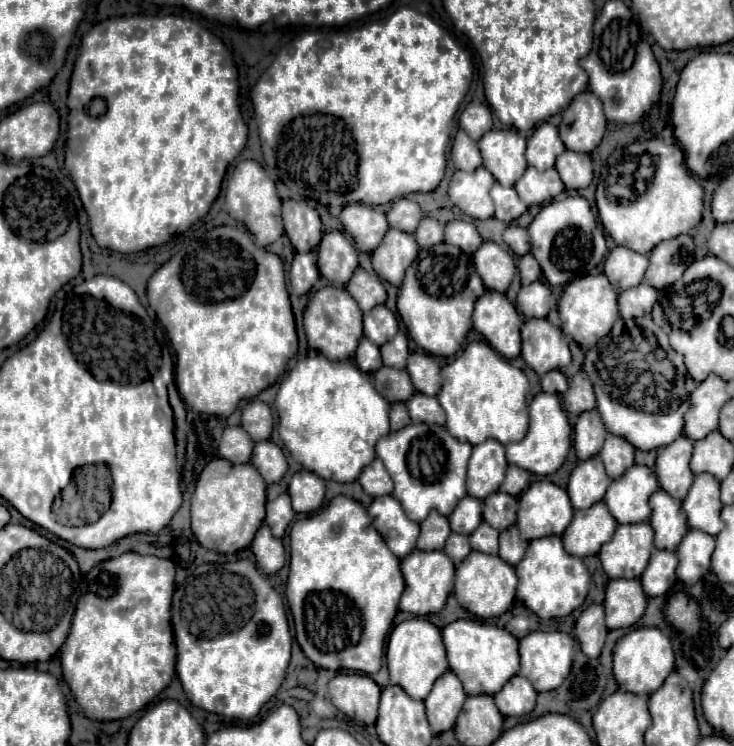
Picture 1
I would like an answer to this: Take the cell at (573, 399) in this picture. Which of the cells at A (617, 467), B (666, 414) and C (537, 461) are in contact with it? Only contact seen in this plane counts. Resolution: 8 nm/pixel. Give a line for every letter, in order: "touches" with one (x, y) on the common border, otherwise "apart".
A: apart
B: touches (592, 386)
C: touches (562, 405)

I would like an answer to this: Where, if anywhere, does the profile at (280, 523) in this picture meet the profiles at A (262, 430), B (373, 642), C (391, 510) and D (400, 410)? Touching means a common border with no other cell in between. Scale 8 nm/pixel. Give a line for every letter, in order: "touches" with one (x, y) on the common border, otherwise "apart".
A: apart
B: touches (290, 524)
C: apart
D: apart

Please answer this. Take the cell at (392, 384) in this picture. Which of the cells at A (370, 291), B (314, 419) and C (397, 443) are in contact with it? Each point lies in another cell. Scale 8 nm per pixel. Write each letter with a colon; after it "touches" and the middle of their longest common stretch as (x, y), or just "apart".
A: apart
B: touches (379, 391)
C: apart

